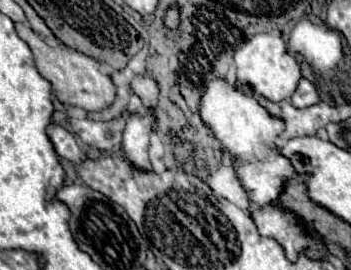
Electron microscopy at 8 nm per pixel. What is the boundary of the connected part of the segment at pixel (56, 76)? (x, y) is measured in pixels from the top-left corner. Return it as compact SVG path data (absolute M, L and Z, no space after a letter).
M16 23L16 33L30 45L34 59L36 59L38 73L46 81L50 81L52 91L60 103L82 107L86 111L100 111L112 103L116 89L114 89L110 77L98 69L98 63L92 57L88 57L80 51L74 51L74 49L68 49L64 45L52 47L42 37L38 37L28 25L22 25L22 23Z

